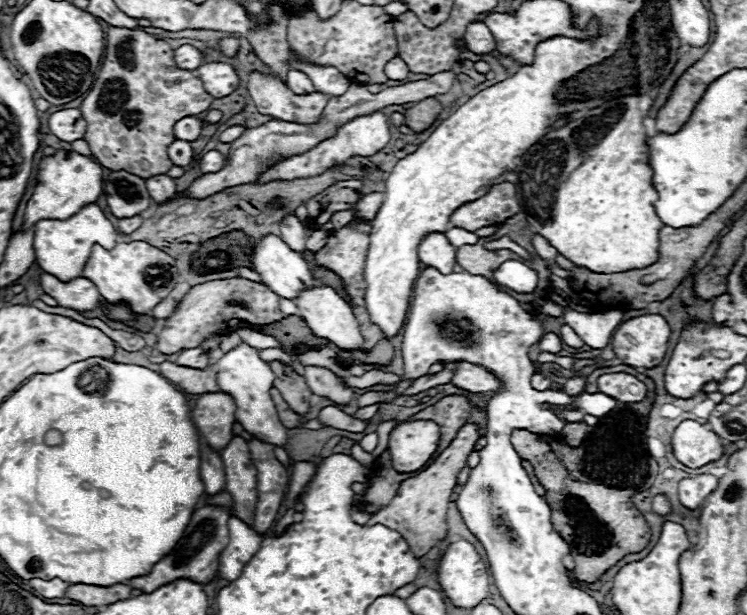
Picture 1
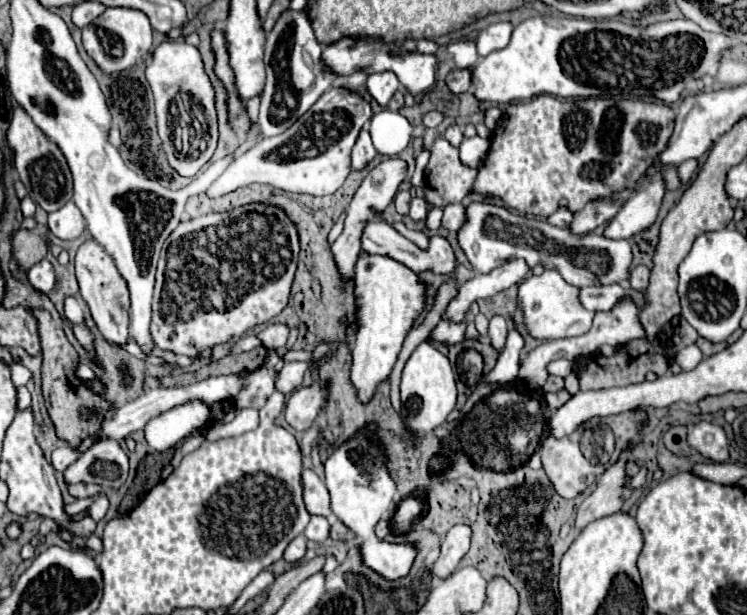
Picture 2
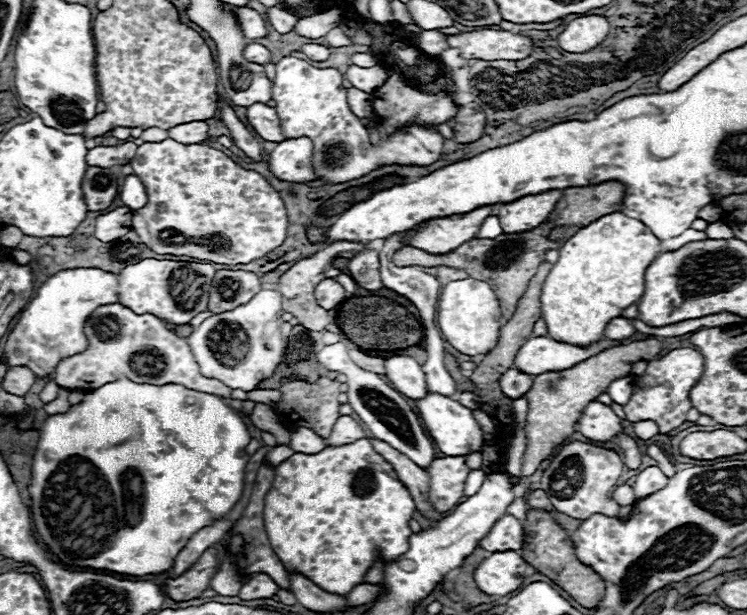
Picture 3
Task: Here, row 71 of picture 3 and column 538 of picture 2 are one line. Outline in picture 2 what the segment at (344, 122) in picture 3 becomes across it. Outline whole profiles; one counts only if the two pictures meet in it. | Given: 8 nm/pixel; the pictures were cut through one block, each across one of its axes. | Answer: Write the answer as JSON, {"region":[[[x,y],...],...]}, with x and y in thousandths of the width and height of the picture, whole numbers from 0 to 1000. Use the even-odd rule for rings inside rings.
{"region":[[[728,439],[723,449],[704,452],[693,468],[693,491],[701,504],[701,520],[715,550],[723,553],[744,553],[744,550],[766,550],[779,546],[793,533],[795,507],[787,507],[771,488],[771,465],[755,459],[747,439]]]}

